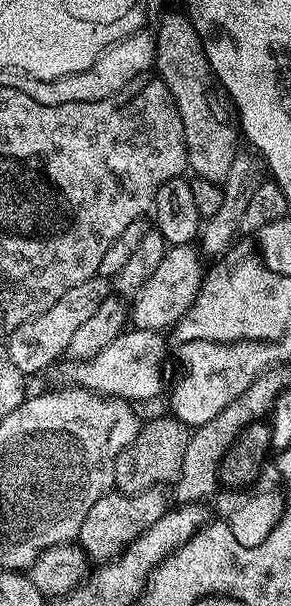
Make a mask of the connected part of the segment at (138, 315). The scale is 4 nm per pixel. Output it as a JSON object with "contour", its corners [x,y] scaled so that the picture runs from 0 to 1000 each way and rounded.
{"contour":[[[667,404],[584,408],[570,422],[553,429],[553,436],[540,436],[526,455],[512,455],[512,462],[498,462],[498,475],[485,475],[485,482],[464,487],[457,510],[443,518],[447,530],[474,543],[550,548],[570,546],[577,541],[598,540],[605,531],[619,531],[643,520],[643,512],[684,485],[698,467],[704,437],[698,439],[694,429],[701,431],[687,414]]]}

